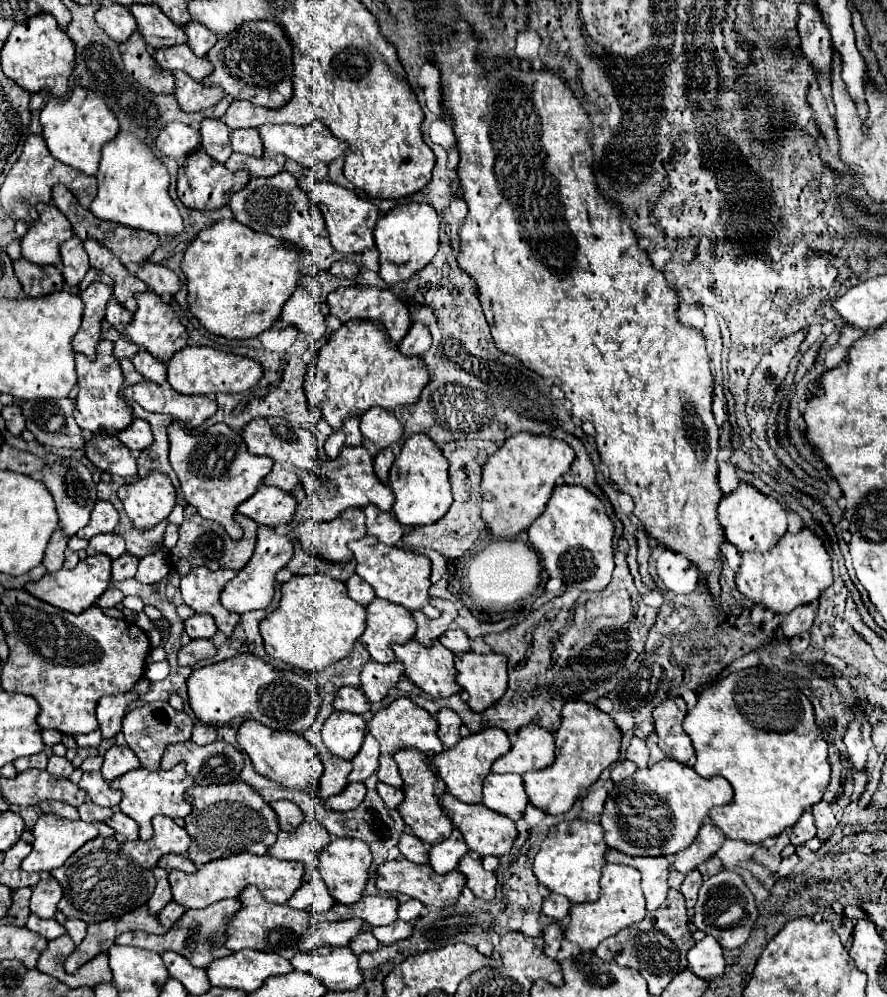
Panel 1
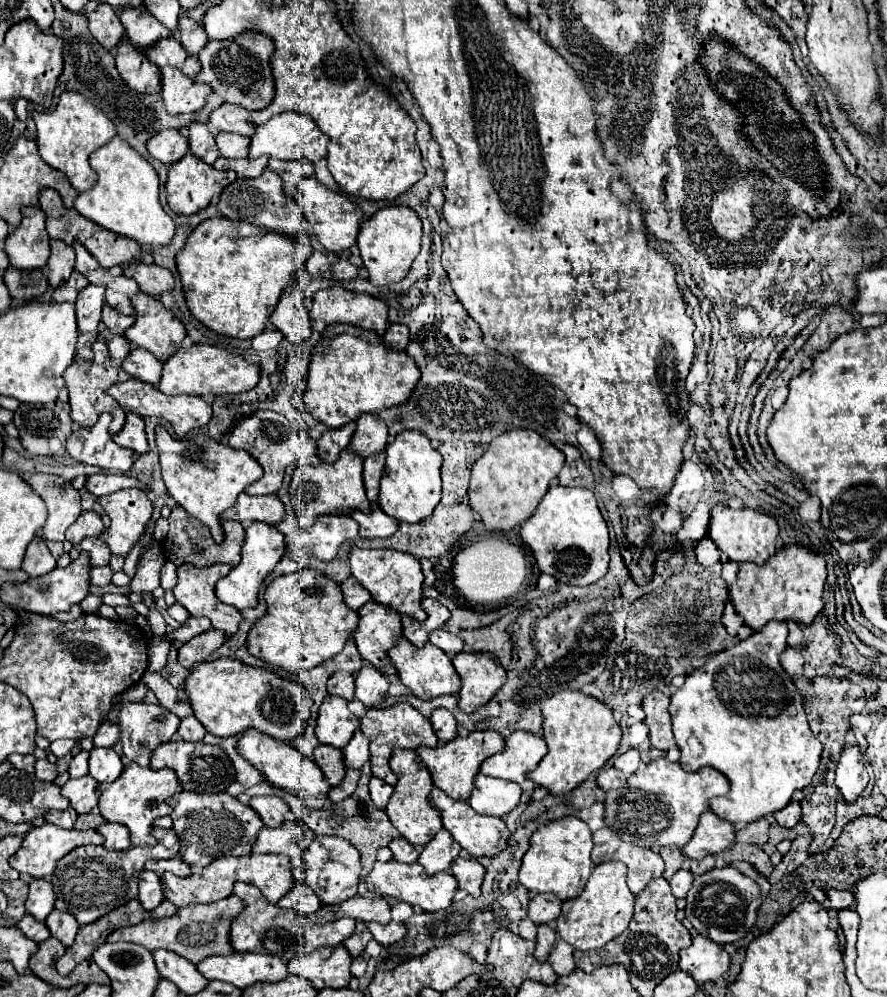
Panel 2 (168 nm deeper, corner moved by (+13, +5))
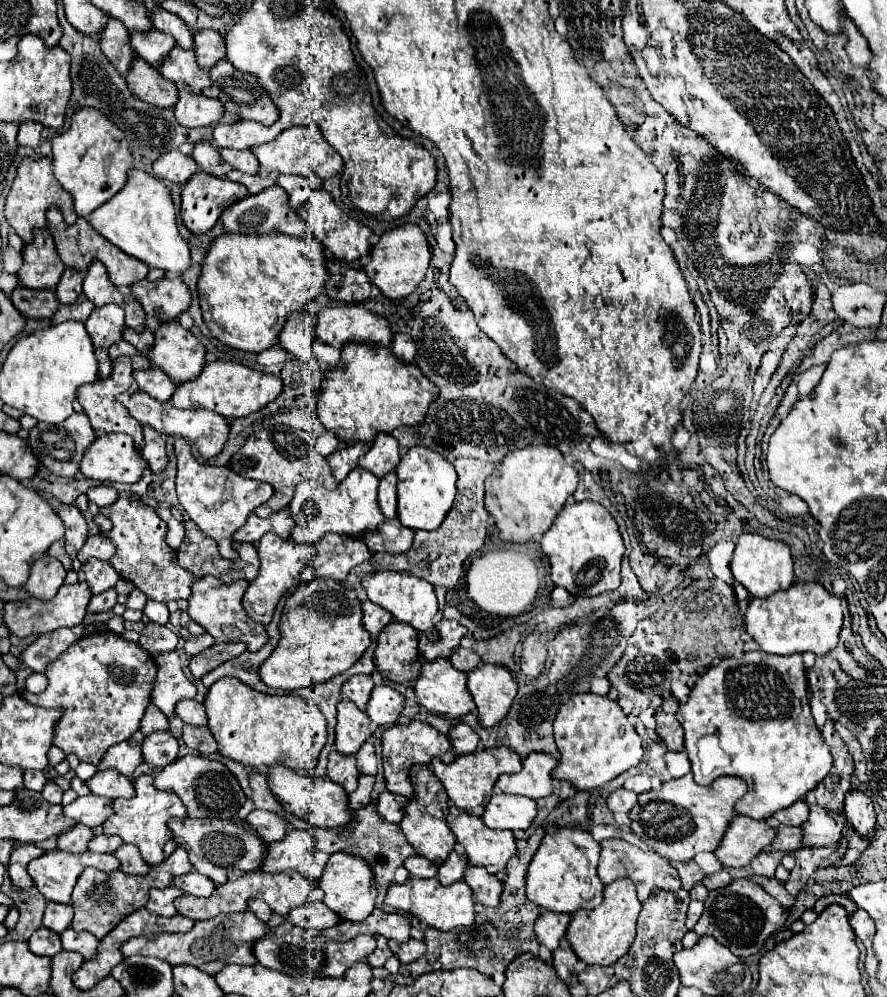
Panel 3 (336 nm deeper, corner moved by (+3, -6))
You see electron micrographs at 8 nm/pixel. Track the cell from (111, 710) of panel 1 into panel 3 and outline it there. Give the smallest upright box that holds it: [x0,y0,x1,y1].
[99,731,144,777]

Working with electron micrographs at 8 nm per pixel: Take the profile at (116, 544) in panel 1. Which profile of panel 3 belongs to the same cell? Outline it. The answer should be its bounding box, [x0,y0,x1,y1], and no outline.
[79,559,119,595]

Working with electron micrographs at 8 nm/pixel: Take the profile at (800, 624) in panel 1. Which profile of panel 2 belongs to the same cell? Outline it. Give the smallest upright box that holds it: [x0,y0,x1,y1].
[669,624,821,824]

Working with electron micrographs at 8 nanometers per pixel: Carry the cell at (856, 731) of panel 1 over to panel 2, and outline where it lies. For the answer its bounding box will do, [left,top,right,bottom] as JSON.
[835,746,869,802]

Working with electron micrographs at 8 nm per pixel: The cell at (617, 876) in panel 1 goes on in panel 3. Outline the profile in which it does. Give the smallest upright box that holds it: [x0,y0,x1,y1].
[567,879,641,965]

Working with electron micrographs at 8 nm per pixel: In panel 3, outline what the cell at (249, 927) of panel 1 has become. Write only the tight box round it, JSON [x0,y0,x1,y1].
[249,899,375,979]

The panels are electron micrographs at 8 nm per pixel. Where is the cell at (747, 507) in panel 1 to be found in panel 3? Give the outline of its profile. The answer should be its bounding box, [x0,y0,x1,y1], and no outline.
[731,533,795,597]

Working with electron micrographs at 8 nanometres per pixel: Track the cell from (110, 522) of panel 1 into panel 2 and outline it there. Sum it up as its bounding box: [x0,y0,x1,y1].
[67,510,103,544]

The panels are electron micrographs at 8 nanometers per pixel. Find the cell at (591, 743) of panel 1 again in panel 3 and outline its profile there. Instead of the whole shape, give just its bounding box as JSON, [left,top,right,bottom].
[553,695,643,791]

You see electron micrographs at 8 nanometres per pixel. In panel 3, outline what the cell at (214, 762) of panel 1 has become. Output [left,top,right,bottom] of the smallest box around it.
[155,755,247,819]

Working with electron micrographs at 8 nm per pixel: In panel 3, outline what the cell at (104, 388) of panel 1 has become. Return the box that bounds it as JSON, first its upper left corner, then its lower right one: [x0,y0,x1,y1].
[77,357,143,447]

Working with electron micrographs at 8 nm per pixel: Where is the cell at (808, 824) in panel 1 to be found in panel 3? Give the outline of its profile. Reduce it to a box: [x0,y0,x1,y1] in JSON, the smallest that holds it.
[773,799,809,825]

